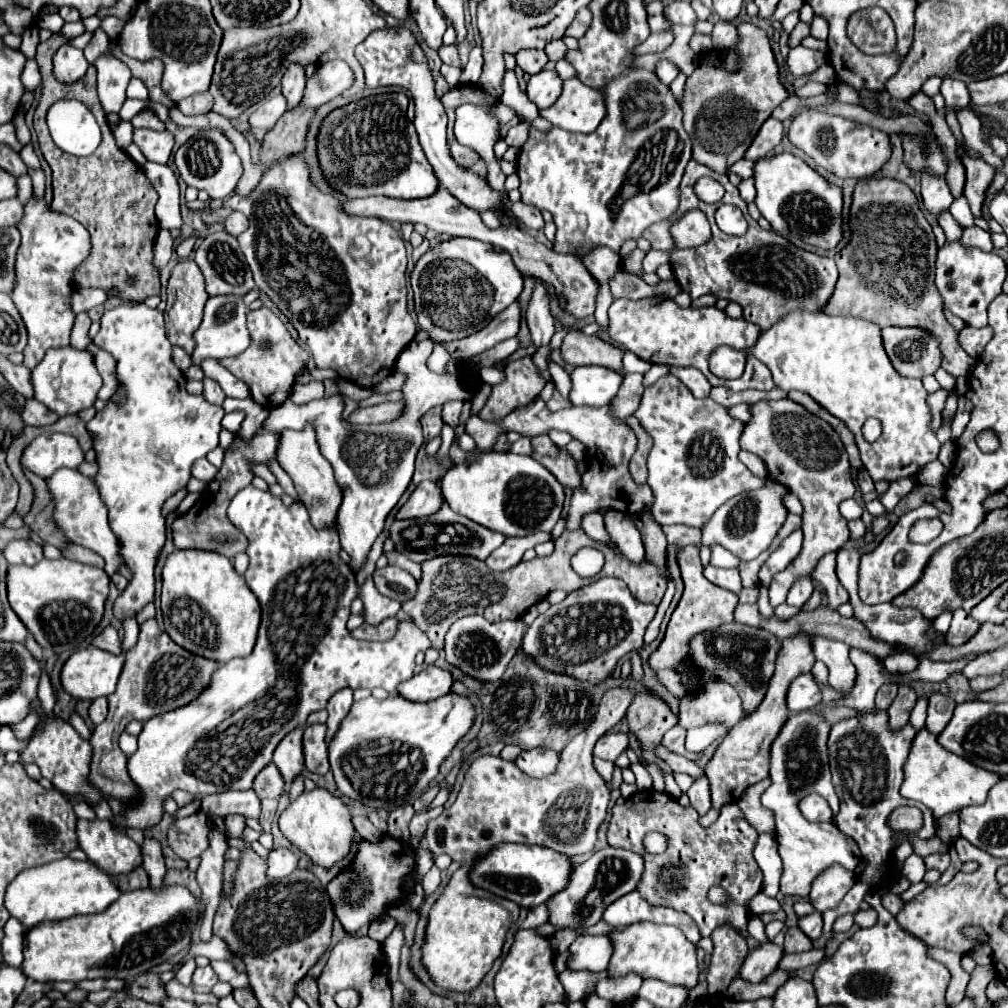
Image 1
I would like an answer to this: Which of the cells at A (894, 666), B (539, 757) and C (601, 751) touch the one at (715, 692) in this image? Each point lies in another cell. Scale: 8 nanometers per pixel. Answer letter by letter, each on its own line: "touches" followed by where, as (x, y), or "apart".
A: apart
B: apart
C: apart

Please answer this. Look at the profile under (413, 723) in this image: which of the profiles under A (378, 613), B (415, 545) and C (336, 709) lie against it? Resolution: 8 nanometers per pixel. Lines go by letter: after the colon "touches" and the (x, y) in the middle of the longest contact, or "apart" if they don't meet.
A: apart
B: apart
C: touches (341, 722)

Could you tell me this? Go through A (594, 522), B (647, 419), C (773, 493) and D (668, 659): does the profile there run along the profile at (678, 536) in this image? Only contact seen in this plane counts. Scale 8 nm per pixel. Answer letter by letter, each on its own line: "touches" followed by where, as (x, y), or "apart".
A: apart
B: touches (682, 525)
C: touches (700, 536)
D: touches (690, 544)

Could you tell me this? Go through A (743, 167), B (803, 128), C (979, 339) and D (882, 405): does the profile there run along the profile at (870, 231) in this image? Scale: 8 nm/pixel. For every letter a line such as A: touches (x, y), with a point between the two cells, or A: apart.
A: apart
B: touches (867, 178)
C: touches (963, 347)
D: touches (854, 316)

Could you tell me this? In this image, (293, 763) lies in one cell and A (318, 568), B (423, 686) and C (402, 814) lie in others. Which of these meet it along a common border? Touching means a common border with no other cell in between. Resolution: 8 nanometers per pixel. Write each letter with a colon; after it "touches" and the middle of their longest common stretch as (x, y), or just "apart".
A: touches (281, 740)
B: apart
C: apart

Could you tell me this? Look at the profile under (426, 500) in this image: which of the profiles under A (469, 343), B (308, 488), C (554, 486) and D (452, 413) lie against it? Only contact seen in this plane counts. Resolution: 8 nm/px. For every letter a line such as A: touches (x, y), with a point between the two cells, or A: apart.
A: apart
B: apart
C: touches (442, 492)
D: apart

